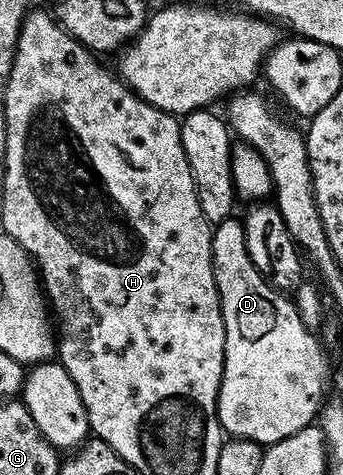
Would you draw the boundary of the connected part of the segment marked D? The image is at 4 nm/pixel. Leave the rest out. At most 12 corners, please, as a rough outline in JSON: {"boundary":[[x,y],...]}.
{"boundary":[[215,225],[226,326],[216,403],[261,446],[325,403],[325,345]]}

